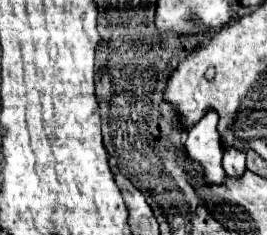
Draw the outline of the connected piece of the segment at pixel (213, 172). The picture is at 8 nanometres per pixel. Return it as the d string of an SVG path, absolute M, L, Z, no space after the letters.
M208 110L206 116L188 130L188 138L184 142L188 158L202 168L202 182L208 186L224 184L224 170L222 170L222 144L218 136L218 114L214 110Z

